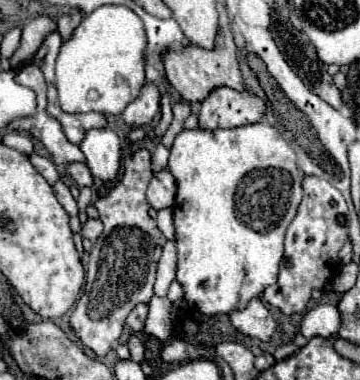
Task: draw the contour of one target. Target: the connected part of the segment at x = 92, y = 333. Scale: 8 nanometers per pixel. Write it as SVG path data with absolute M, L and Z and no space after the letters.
M139 149L123 161L123 177L119 185L113 187L107 197L101 197L95 203L105 229L91 249L85 293L71 313L69 325L81 339L81 343L89 347L97 357L105 357L121 337L129 311L141 301L149 303L149 299L153 297L157 261L167 239L151 219L149 205L145 201L145 189L151 175L151 155L149 151Z

